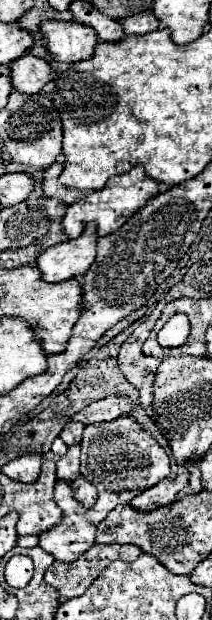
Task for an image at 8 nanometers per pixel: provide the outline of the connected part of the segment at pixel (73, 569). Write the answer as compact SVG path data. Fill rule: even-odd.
M93 544L87 552L83 552L75 562L63 564L53 562L44 580L54 586L59 592L59 604L71 600L73 596L81 596L91 582L99 576L103 568L107 568L115 560L131 562L141 554L139 546L127 546L127 544Z

